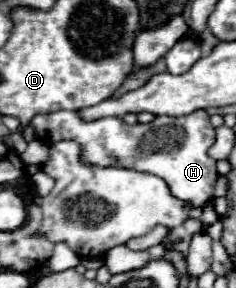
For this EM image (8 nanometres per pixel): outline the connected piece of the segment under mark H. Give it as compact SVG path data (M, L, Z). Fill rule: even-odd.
M54 111L46 115L36 115L32 119L36 137L44 143L56 143L64 139L80 141L84 149L82 157L94 165L108 167L128 167L136 171L146 171L162 177L172 195L192 203L192 207L202 205L212 197L214 183L218 179L216 159L208 157L208 149L214 145L216 131L210 123L206 111L194 111L186 117L166 117L158 115L150 123L128 125L120 117L102 117L96 121L84 121L78 111Z

